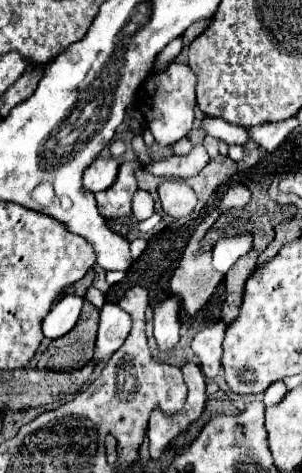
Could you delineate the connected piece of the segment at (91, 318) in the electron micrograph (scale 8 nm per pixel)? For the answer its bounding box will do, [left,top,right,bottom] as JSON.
[37,302,99,370]

